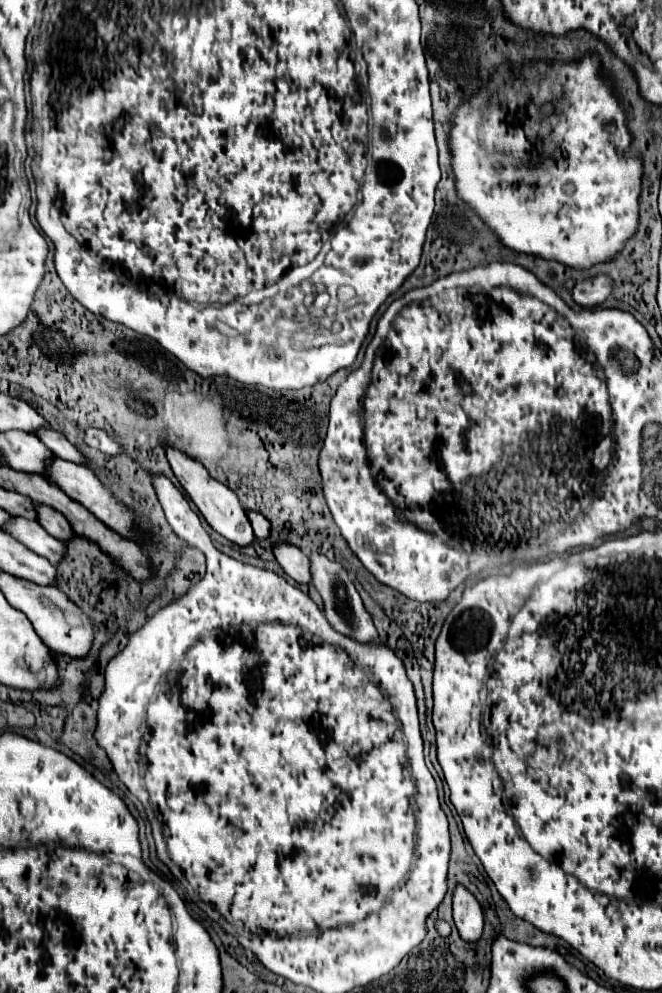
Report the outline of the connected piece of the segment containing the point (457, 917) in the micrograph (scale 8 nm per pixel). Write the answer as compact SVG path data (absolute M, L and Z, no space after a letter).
M456 887L452 909L454 909L454 923L458 927L460 937L466 943L478 941L484 929L484 915L482 915L482 907L476 901L476 897L468 889Z

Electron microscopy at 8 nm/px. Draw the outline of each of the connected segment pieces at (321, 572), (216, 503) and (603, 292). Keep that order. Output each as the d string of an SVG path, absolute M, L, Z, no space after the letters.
M308 553L310 559L310 575L312 575L312 585L318 589L322 601L324 601L324 613L328 617L328 621L332 623L332 627L356 641L376 641L378 633L376 627L372 623L372 617L366 613L362 599L354 587L354 583L348 577L348 571L338 563L338 561L330 561L326 555L320 553Z
M164 443L164 451L166 451L166 457L168 457L168 463L176 475L176 479L180 481L180 485L184 487L184 491L190 495L190 499L194 501L194 505L198 507L198 511L204 515L204 519L208 521L208 525L220 533L222 537L226 537L228 541L234 541L238 545L248 545L252 543L254 539L254 533L252 533L252 527L250 527L250 521L244 513L244 507L240 505L238 497L234 491L230 491L226 485L218 483L216 479L210 479L208 471L204 469L202 463L198 463L196 459L188 457L186 453L170 447L168 443Z
M598 275L594 279L576 283L576 287L572 289L572 299L576 305L584 309L592 309L604 303L610 293L612 293L612 281L606 275Z

